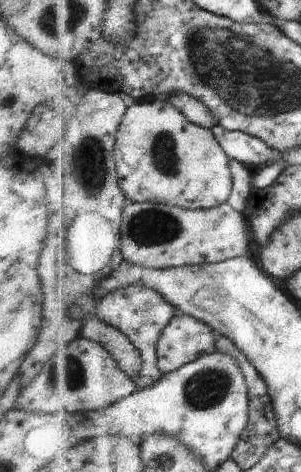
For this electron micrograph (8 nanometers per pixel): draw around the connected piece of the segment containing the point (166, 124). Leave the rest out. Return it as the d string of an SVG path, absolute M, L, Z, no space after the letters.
M164 97L131 101L129 111L117 134L117 167L121 187L134 203L150 201L184 207L213 209L228 203L235 185L231 156L212 129L197 125Z

